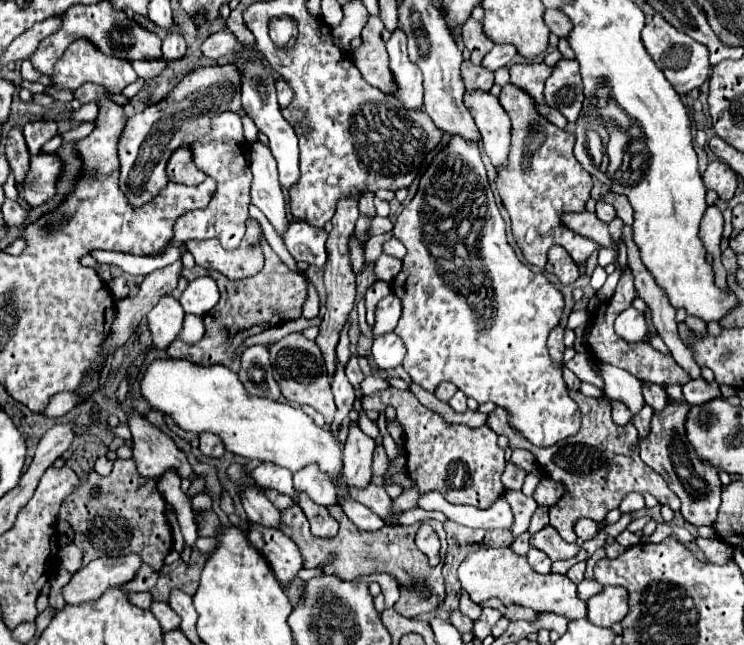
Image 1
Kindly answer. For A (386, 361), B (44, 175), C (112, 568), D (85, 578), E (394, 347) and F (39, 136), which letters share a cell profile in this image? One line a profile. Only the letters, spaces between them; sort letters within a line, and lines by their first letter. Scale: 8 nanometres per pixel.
A E
B
C D
F

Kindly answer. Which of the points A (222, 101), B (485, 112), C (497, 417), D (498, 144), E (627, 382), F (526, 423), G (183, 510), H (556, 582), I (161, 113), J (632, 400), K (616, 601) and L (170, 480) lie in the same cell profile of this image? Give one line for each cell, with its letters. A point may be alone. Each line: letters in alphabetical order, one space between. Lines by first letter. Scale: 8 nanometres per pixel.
A I
B D
C
E J
F
G L
H
K

